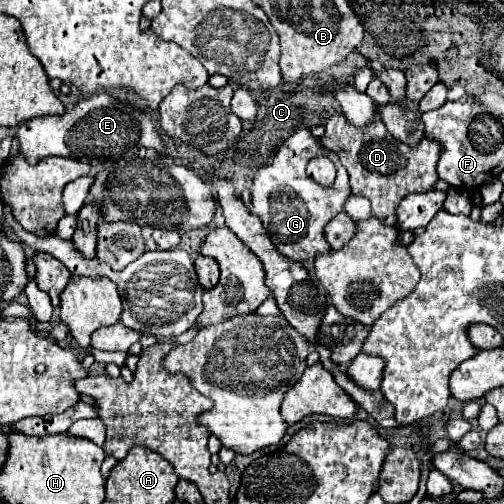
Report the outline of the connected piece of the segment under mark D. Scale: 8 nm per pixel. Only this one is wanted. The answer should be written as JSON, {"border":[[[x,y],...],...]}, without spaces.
{"border":[[[342,114],[332,116],[326,122],[326,132],[320,138],[320,144],[326,150],[332,150],[340,156],[342,166],[350,174],[350,188],[354,196],[364,196],[372,204],[374,216],[384,222],[392,224],[396,220],[396,208],[402,198],[414,192],[428,192],[432,190],[434,182],[438,180],[436,174],[436,162],[440,154],[440,144],[434,140],[424,138],[416,148],[404,146],[402,142],[396,142],[392,134],[388,134],[386,126],[382,122],[376,122],[372,130],[356,130],[354,126],[348,126],[346,118]]]}

